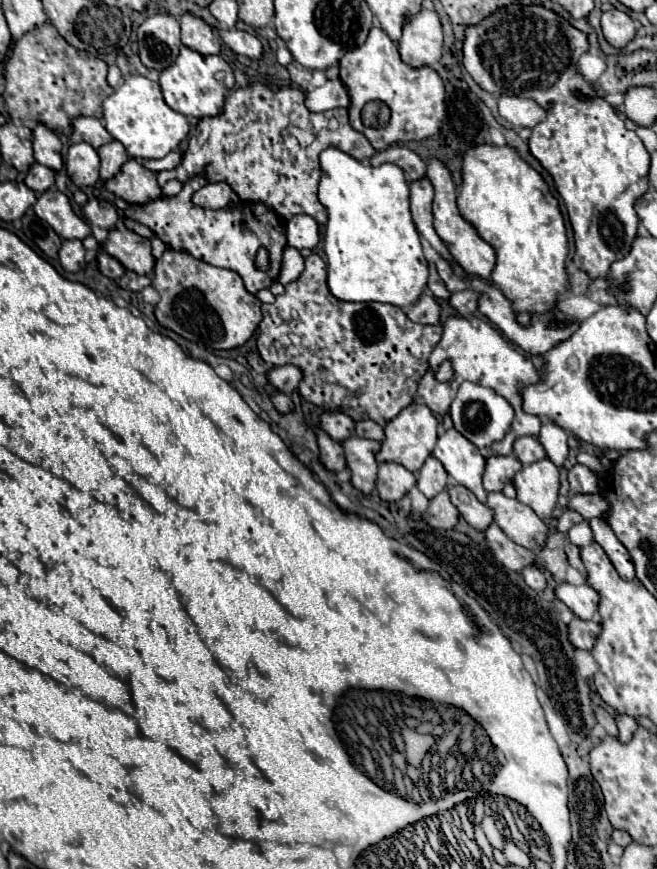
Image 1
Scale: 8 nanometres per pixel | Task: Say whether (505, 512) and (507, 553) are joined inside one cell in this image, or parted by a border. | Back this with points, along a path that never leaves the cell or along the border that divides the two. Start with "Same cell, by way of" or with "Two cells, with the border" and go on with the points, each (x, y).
Two cells, with the border (494, 523), (513, 542), (536, 553)

